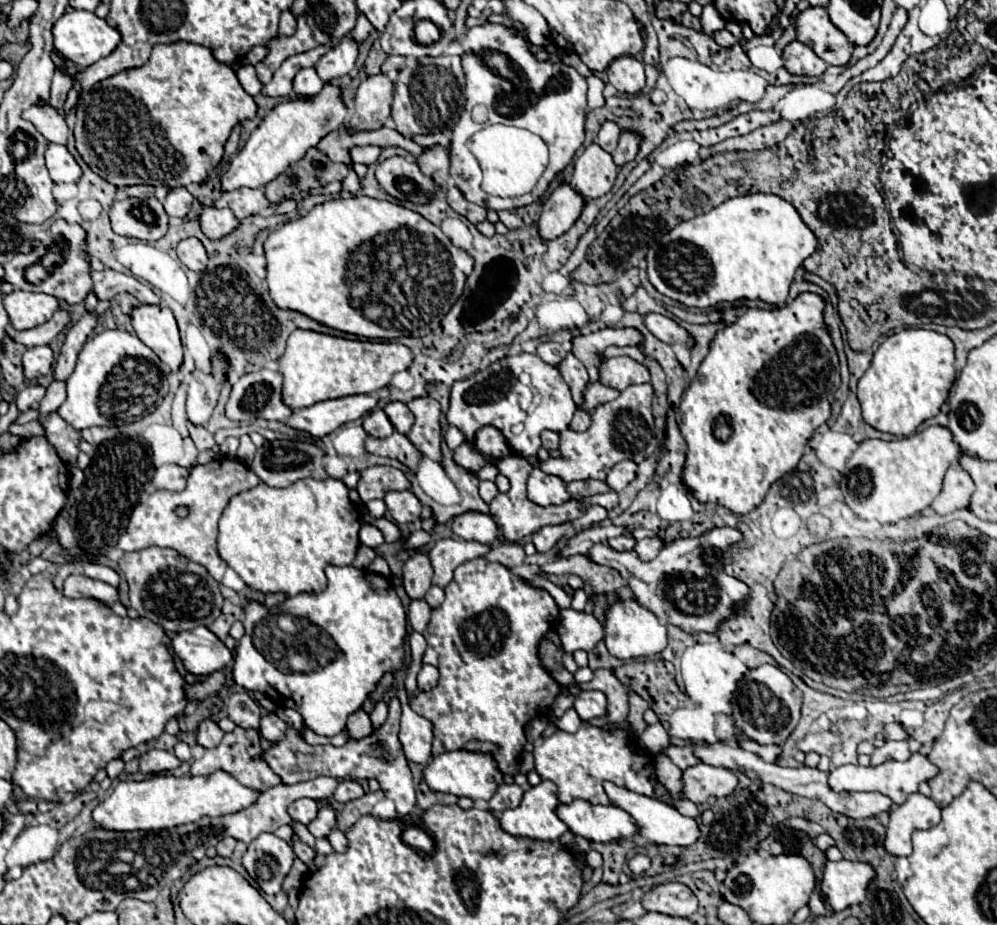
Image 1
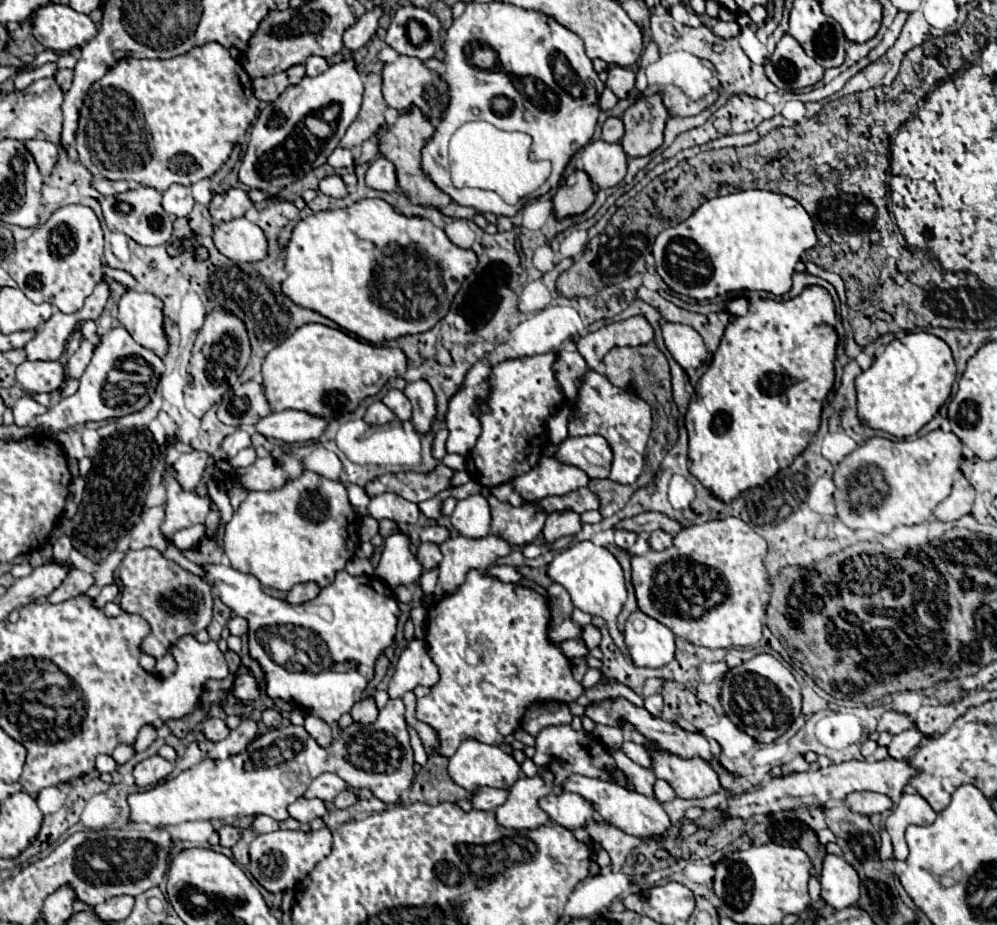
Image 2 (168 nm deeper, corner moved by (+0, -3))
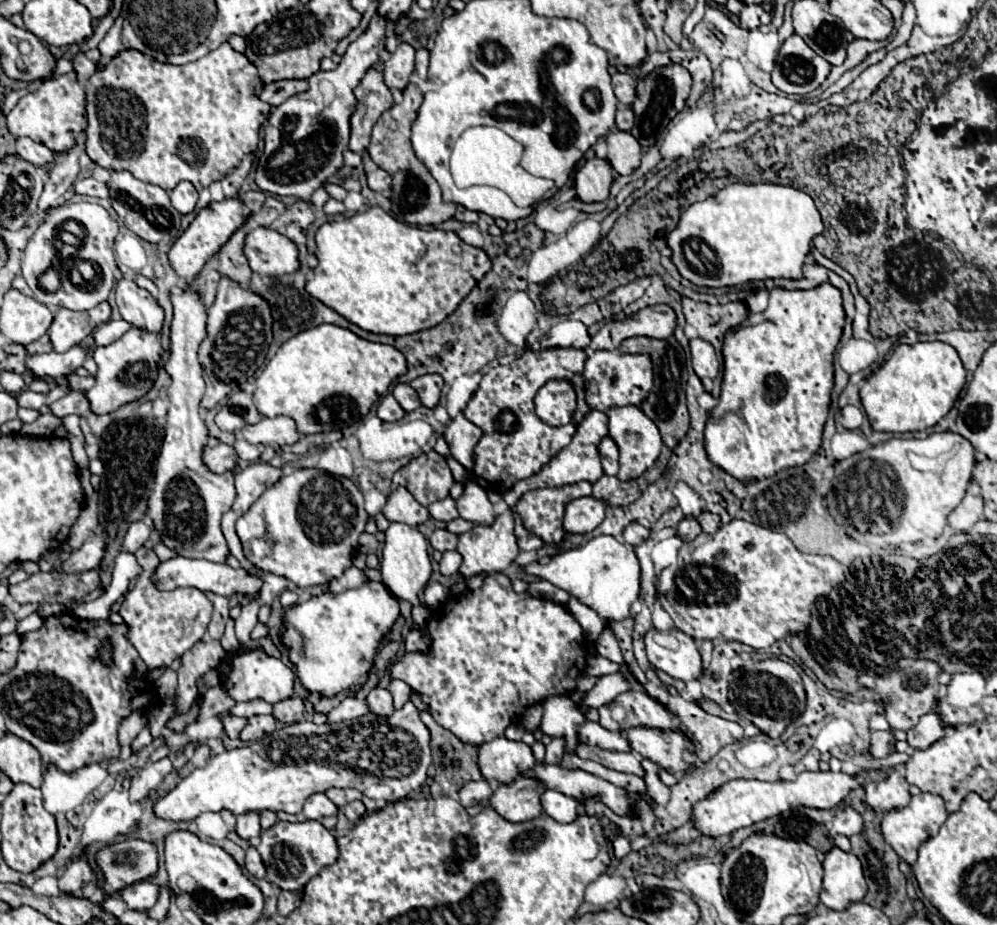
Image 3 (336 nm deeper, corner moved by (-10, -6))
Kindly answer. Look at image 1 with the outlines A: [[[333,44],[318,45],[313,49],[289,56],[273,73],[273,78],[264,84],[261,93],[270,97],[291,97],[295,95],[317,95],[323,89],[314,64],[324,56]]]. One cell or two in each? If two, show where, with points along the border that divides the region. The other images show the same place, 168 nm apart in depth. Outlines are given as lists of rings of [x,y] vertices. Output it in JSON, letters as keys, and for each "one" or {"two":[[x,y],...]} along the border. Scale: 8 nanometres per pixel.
{"A":{"two":[[313,67],[302,67],[293,76],[291,86],[294,93]]}}

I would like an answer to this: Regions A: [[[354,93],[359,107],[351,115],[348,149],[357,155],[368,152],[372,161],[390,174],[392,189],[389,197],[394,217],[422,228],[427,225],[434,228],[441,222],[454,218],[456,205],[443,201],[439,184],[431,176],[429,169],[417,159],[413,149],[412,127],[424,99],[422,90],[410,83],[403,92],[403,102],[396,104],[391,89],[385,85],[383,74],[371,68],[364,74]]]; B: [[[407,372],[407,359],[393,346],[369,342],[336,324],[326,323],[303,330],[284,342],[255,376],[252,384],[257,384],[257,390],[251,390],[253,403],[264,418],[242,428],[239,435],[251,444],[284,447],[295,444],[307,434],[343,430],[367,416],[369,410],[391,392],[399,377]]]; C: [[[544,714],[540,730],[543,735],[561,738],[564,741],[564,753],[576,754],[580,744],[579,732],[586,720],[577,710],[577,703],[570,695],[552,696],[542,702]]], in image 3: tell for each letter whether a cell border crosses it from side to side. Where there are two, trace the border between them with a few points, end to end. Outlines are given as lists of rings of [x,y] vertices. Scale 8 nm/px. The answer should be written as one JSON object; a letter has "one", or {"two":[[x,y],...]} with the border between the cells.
{"A":{"two":[[394,103],[375,122],[371,130],[367,151]]},"B":{"two":[[264,417],[288,416],[295,423],[295,427],[304,434]]},"C":"one"}

